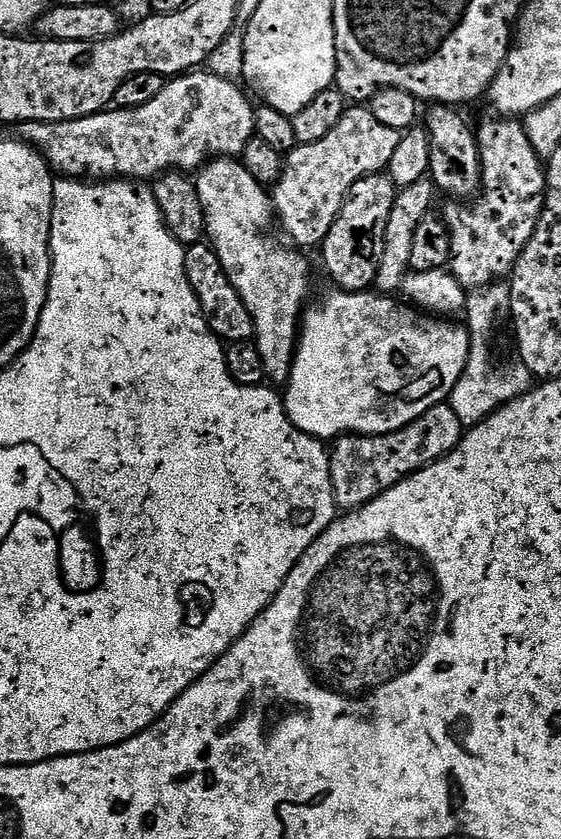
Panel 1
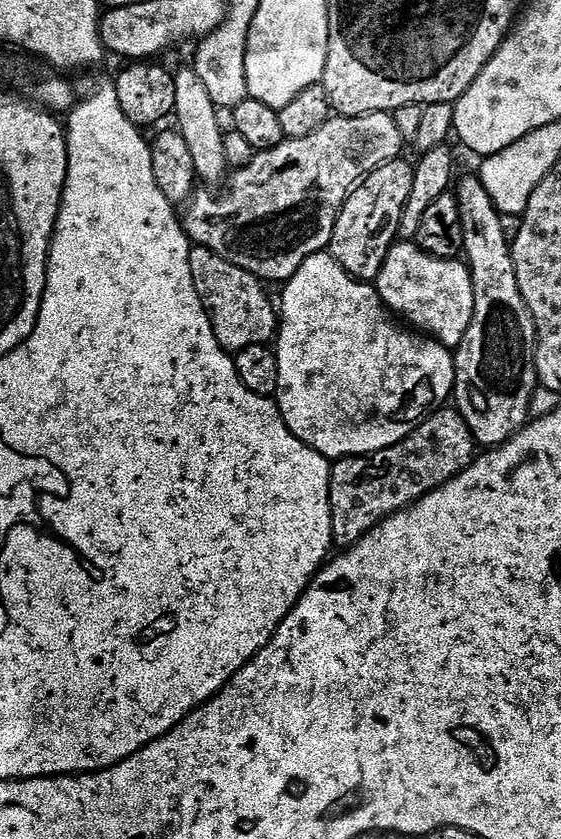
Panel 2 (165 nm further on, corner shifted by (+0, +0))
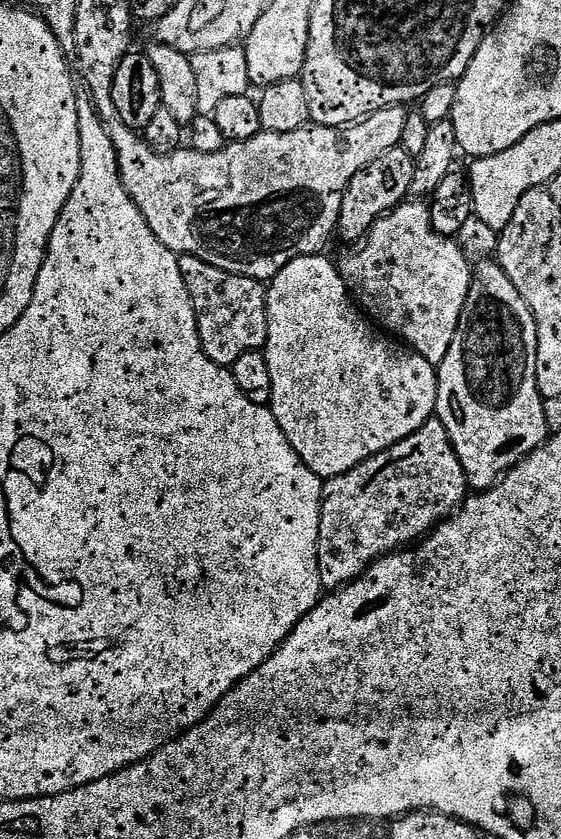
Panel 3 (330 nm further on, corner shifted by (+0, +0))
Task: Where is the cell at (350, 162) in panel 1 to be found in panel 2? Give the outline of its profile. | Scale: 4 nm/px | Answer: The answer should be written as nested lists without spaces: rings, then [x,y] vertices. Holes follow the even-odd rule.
[[[371,112],[365,116],[333,115],[321,128],[314,130],[314,134],[306,134],[306,138],[285,138],[270,150],[256,152],[246,167],[235,169],[227,177],[224,192],[217,196],[212,190],[197,191],[182,212],[184,233],[193,245],[210,249],[226,258],[226,262],[251,272],[261,282],[286,282],[306,258],[327,249],[348,195],[371,172],[378,170],[378,166],[397,159],[403,148],[406,148],[406,141],[398,134],[398,126],[390,112]]]

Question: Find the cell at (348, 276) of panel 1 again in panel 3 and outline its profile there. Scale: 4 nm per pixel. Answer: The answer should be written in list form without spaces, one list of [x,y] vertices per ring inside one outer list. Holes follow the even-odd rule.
[[[407,150],[387,152],[382,158],[378,158],[365,172],[360,172],[348,186],[344,198],[344,205],[340,211],[338,225],[339,235],[344,235],[348,240],[356,240],[367,237],[371,233],[377,220],[393,212],[409,199],[408,191],[418,176],[418,164],[414,161],[413,153]]]

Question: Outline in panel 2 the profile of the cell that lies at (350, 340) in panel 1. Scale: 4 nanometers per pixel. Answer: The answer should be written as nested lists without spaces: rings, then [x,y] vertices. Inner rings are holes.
[[[327,250],[316,252],[310,258],[306,258],[306,262],[298,266],[298,270],[286,281],[283,288],[284,293],[280,296],[280,304],[278,300],[278,331],[274,337],[274,347],[278,358],[278,386],[274,399],[276,405],[280,407],[280,416],[286,422],[288,429],[303,444],[325,456],[329,462],[346,460],[349,456],[368,456],[371,452],[381,452],[402,442],[433,409],[443,405],[440,403],[447,396],[449,399],[453,395],[456,387],[456,362],[453,353],[438,341],[423,334],[417,334],[397,323],[393,313],[385,308],[384,301],[380,299],[375,287],[371,283],[356,280],[349,272],[342,270],[342,266],[338,266],[331,252]]]

